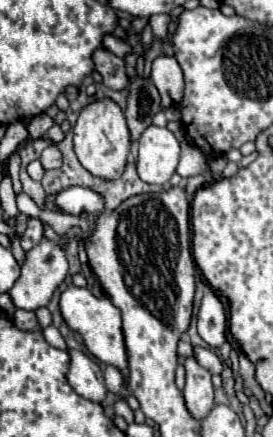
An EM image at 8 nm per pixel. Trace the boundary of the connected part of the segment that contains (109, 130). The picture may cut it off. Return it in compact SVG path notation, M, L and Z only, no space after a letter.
M110 99L92 101L80 113L72 131L74 131L76 157L86 171L90 171L94 177L100 177L104 181L114 181L124 173L126 159L130 153L130 131L128 131L124 113L114 101Z

